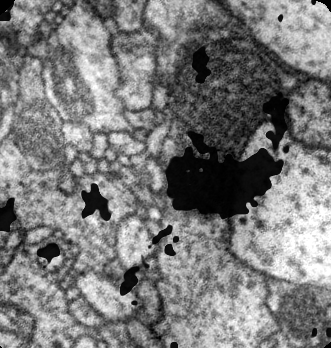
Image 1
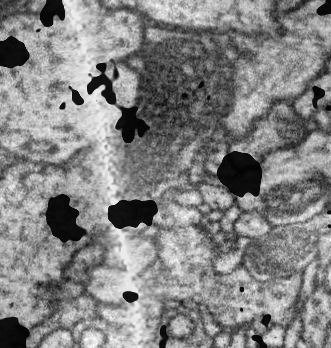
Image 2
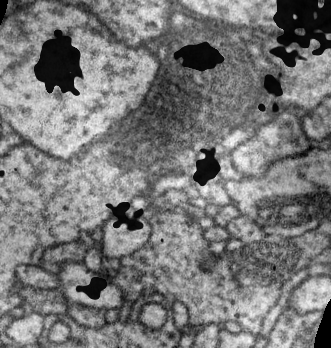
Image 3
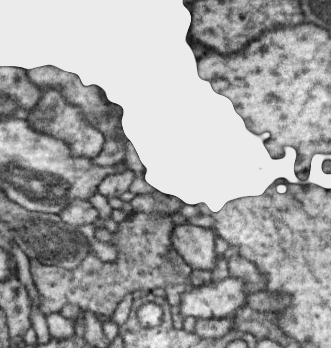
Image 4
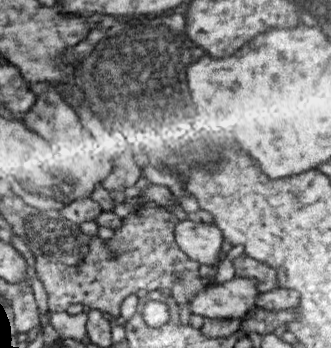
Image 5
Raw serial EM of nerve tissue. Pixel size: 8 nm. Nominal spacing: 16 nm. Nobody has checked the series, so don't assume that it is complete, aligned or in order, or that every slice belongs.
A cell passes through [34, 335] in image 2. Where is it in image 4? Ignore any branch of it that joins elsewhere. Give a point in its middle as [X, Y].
[263, 326]

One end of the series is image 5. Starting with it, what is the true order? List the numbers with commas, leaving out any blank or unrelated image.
5, 3, 1, 4, 2

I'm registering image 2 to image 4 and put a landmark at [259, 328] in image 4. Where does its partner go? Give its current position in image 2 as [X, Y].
[69, 316]

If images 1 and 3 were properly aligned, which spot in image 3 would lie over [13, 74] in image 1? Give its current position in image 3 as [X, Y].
[329, 252]

